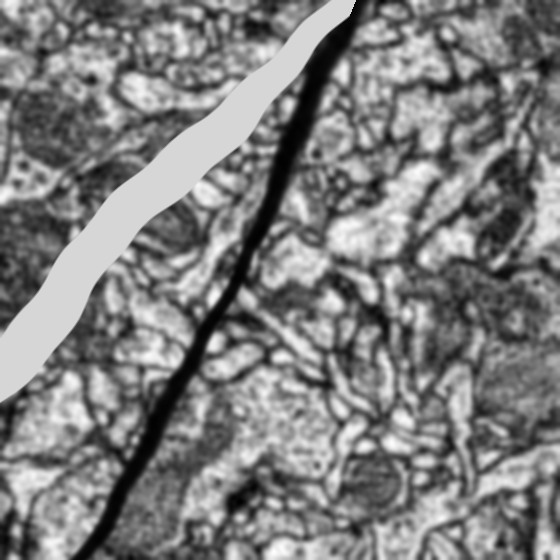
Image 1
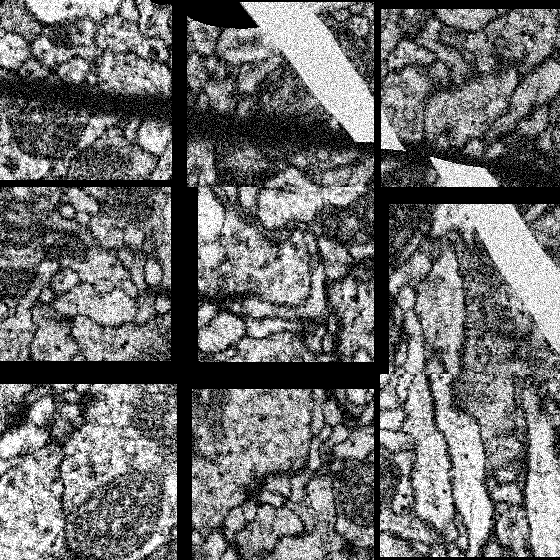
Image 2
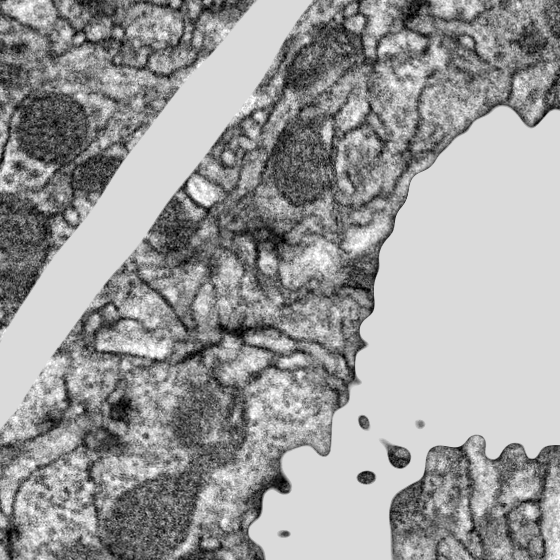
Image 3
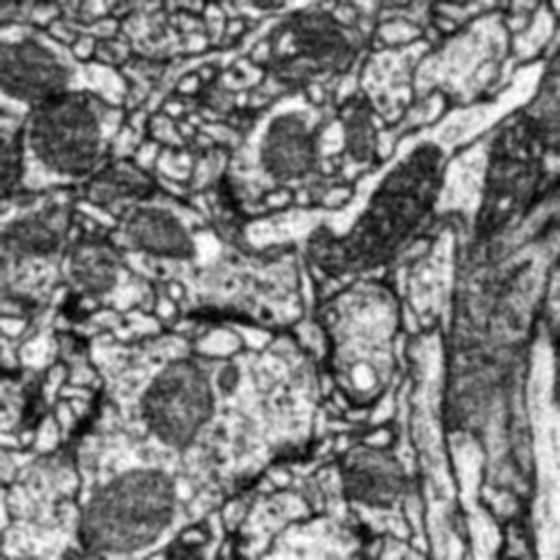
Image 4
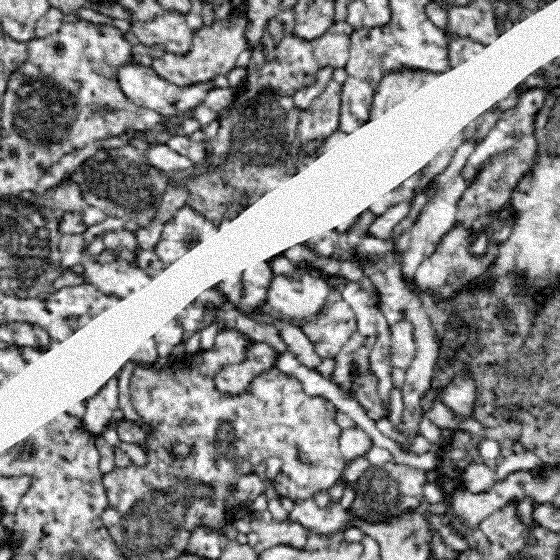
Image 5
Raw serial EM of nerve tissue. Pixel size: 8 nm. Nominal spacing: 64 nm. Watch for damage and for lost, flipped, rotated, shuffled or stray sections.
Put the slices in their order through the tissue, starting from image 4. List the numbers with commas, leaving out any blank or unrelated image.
4, 2, 3, 1, 5

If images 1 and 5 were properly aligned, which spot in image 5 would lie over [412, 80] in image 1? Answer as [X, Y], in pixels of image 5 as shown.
[399, 53]

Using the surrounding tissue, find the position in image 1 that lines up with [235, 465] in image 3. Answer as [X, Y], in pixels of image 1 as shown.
[224, 462]

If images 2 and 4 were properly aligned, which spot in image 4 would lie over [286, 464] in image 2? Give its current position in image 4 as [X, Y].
[289, 451]

